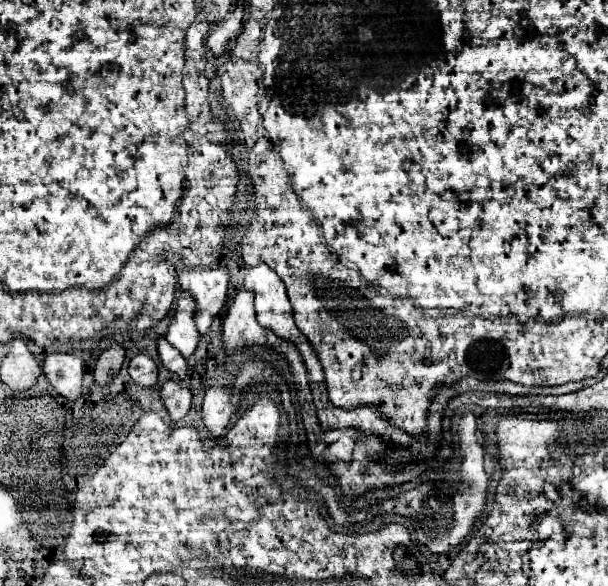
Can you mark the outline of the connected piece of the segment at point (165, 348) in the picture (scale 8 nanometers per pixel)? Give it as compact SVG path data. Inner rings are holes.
M164 337L158 339L158 353L160 353L162 365L164 365L168 371L176 373L180 379L186 377L186 371L188 371L186 359L184 359L184 357L182 357L182 355L180 355Z

